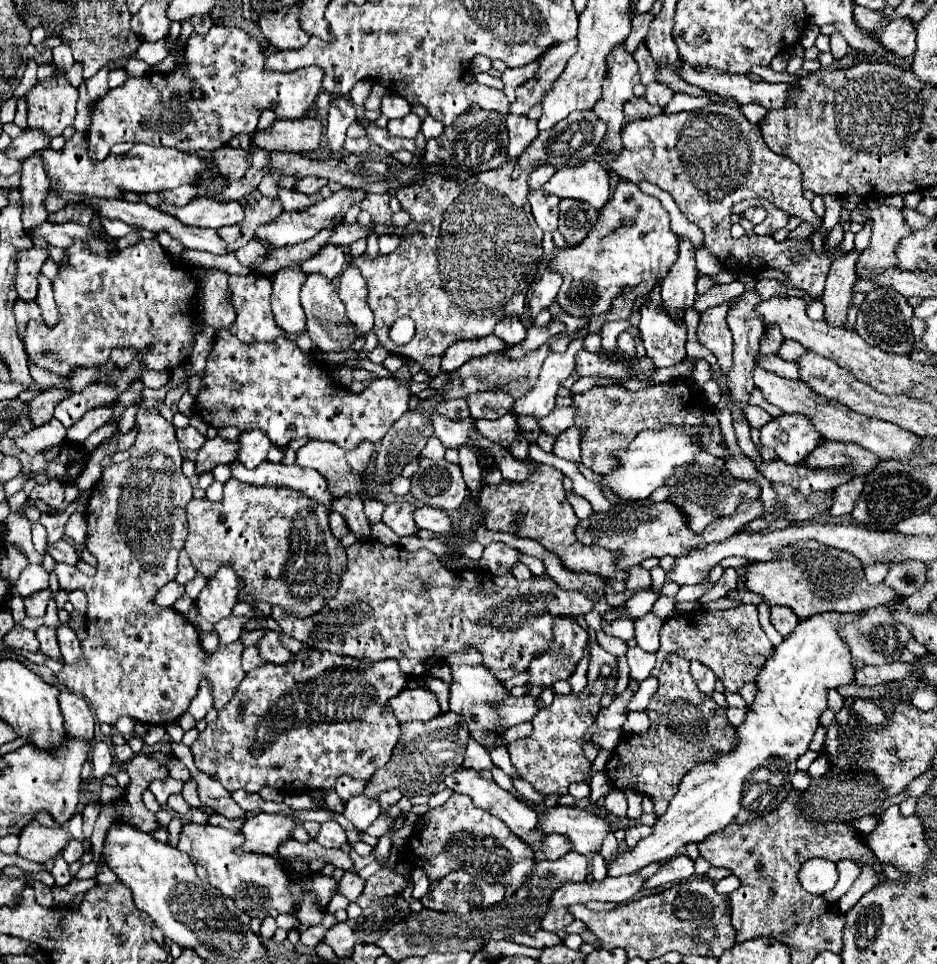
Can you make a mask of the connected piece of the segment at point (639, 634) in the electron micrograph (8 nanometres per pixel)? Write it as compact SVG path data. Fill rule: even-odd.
M654 612L644 614L636 620L636 642L644 650L658 650L660 646L660 630L664 620Z

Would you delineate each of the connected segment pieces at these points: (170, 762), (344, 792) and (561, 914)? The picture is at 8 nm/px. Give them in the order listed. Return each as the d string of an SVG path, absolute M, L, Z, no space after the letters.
M151 751L146 753L148 757L156 759L160 764L164 764L174 780L182 780L182 782L192 780L188 768L186 768L178 758L174 758L174 756L164 756L164 754L166 754L166 752Z
M340 776L340 778L336 780L334 790L338 792L340 800L344 802L348 796L358 796L358 794L362 794L364 784L366 784L364 780L354 780L354 778L350 778L350 776Z
M560 908L560 910L548 910L546 916L542 918L540 928L542 928L544 932L560 934L560 932L564 932L564 928L566 928L568 924L572 924L572 922L574 922L574 918L566 912L566 908Z

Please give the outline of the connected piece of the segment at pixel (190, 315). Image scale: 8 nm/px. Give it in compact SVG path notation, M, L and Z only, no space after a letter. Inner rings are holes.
M156 238L110 256L96 256L82 240L74 240L64 252L64 266L52 280L60 320L52 328L44 322L26 324L22 342L30 362L68 378L76 368L108 364L114 348L134 348L136 356L126 368L114 368L96 380L124 392L134 380L140 380L144 368L170 372L190 358L196 340L190 326L196 322L192 300L198 294L198 278L186 260L170 256Z

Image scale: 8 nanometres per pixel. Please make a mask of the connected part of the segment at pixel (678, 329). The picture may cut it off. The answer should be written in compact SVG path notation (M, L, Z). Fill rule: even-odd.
M646 302L642 306L642 320L638 328L646 356L656 368L674 366L686 360L686 326L676 326L664 310L658 310L654 304Z

